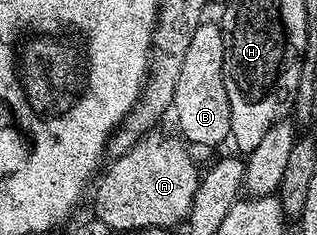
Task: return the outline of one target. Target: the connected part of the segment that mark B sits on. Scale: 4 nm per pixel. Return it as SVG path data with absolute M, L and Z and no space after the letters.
M202 21L188 43L188 52L180 68L180 80L176 80L173 114L178 125L177 133L191 147L218 146L230 138L232 112L228 92L224 92L224 36L217 21Z

